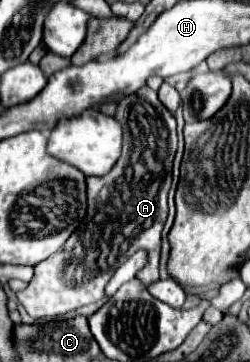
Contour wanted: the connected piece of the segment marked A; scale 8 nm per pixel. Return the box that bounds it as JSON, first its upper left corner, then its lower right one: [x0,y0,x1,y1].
[16,86,176,320]

